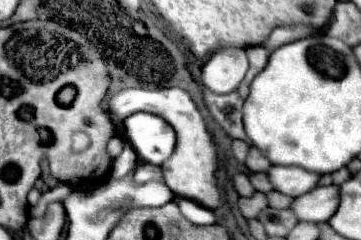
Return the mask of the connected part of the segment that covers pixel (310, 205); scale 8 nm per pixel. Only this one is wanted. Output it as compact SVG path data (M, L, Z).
M327 185L315 187L315 191L297 197L291 209L299 221L323 223L329 221L331 215L335 215L337 207L339 207L339 185Z

